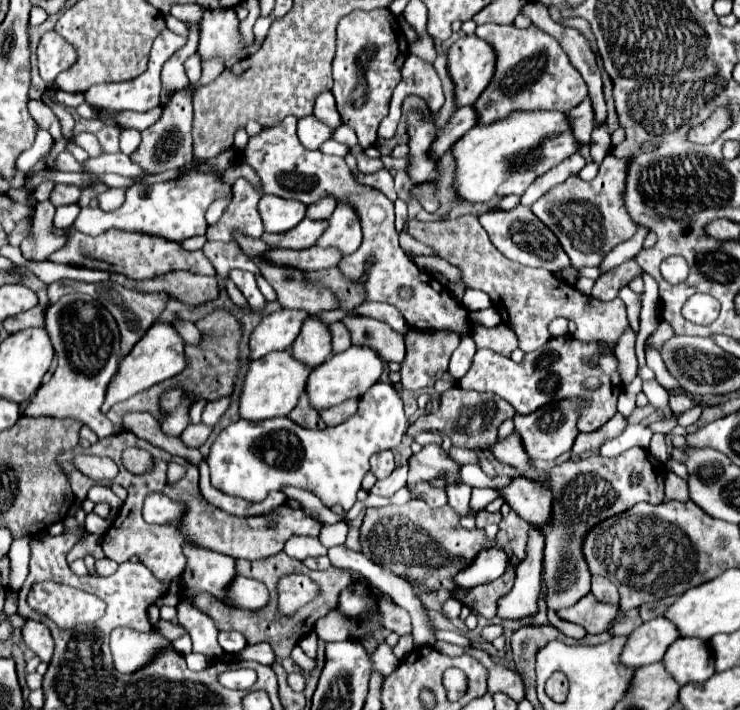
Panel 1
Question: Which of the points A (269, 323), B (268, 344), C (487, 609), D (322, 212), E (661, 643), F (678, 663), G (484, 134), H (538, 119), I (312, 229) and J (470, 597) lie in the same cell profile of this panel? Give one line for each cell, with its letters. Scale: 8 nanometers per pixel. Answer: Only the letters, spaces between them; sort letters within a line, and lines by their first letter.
A B
C J
D
E
F
G H
I

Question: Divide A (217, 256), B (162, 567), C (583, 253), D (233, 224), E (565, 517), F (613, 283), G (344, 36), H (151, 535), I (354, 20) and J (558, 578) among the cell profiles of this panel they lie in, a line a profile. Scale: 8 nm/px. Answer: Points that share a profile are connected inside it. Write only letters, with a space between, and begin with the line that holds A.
A
B H
C
D
E J
F
G I

